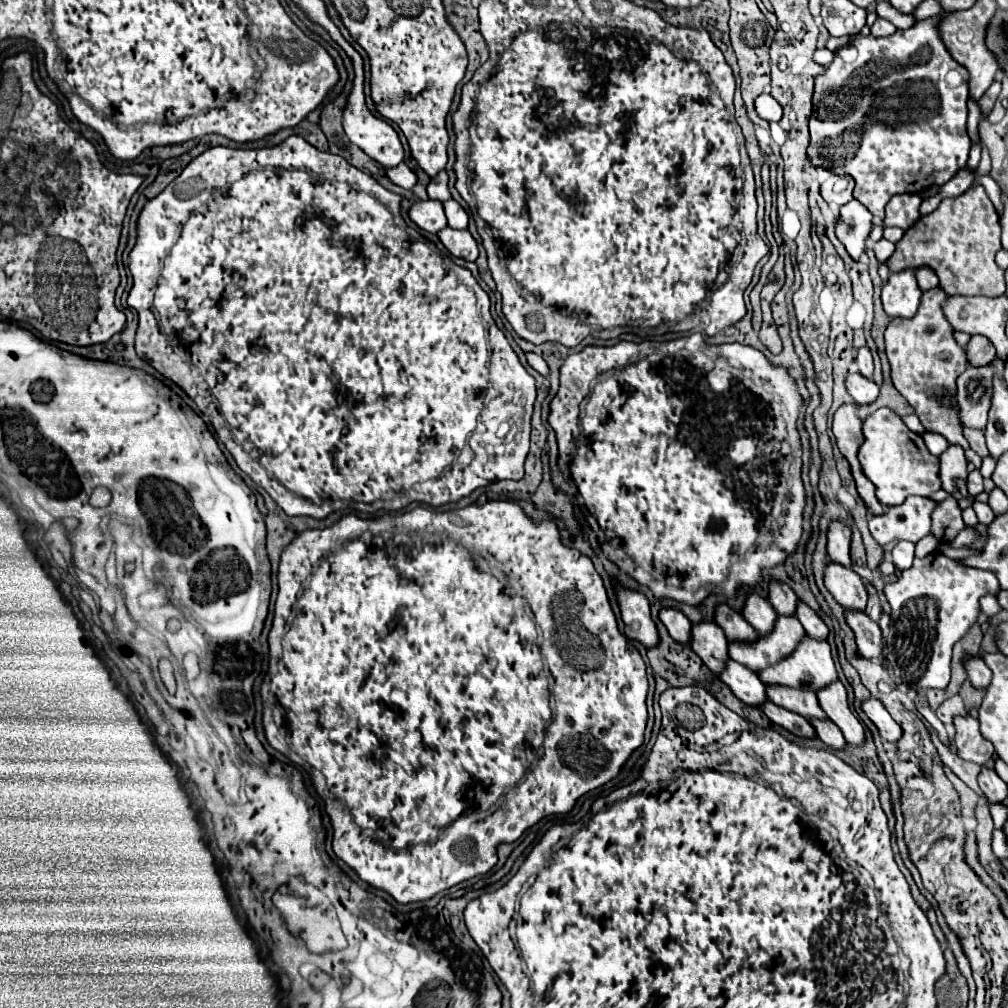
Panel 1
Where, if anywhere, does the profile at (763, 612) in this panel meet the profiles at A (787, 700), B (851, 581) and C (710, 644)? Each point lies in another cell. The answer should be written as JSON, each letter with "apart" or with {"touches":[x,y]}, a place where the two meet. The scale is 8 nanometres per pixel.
{"A":"apart","B":"apart","C":"apart"}

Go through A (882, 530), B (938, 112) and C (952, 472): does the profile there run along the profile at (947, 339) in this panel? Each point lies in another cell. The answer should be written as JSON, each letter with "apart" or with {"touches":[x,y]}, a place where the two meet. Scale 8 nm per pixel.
{"A":"apart","B":"apart","C":{"touches":[957,445]}}

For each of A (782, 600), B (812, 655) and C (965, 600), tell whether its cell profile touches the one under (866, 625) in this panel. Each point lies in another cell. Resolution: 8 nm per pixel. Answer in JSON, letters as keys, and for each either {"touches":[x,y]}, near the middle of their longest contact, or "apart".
{"A":"apart","B":"apart","C":{"touches":[883,652]}}

